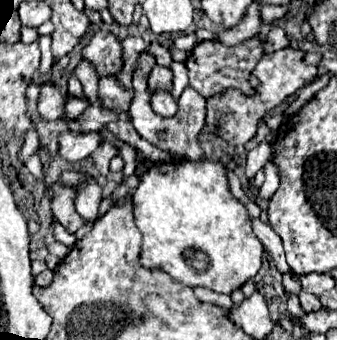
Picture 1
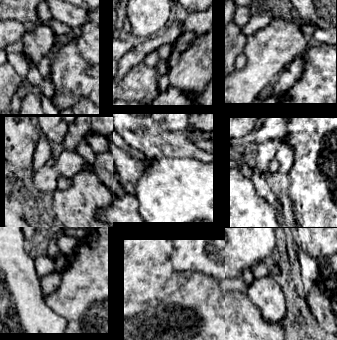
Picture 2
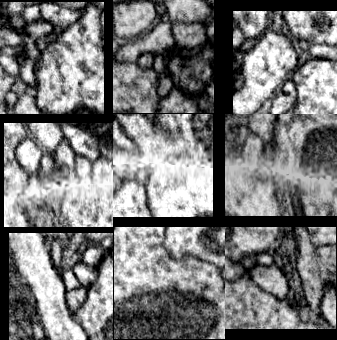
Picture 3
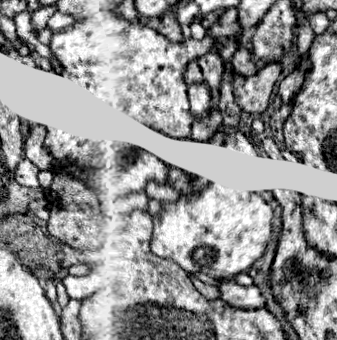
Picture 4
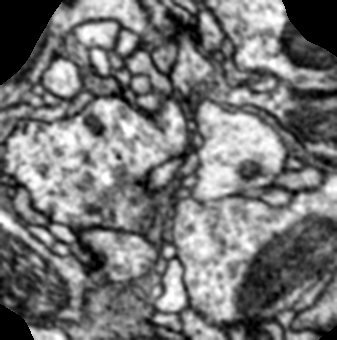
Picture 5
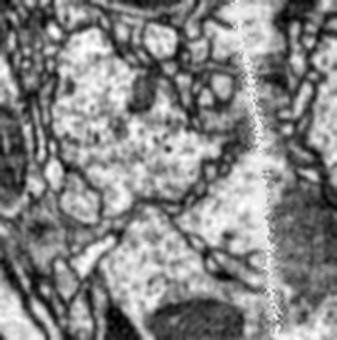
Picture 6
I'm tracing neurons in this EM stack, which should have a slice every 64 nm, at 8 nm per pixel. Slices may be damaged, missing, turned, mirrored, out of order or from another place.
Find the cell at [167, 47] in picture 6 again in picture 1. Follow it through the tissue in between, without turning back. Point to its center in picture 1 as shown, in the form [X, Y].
[166, 12]

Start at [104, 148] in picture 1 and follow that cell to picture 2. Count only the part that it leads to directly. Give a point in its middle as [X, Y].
[108, 165]

